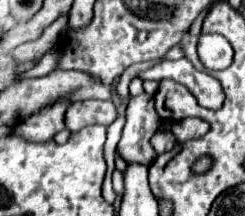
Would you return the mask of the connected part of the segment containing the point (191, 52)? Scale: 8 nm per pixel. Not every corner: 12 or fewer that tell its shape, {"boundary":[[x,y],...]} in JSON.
{"boundary":[[183,36],[181,44],[185,56],[195,68],[207,70],[197,58],[197,38]]}

